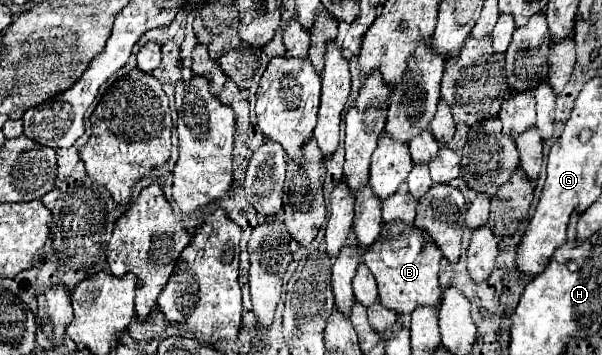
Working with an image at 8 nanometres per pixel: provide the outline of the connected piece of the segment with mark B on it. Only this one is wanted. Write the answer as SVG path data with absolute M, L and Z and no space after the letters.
M386 222L378 234L378 240L362 254L362 260L374 274L380 302L386 308L398 314L410 314L418 306L438 306L442 298L438 284L442 252L426 230L420 230L414 224Z

